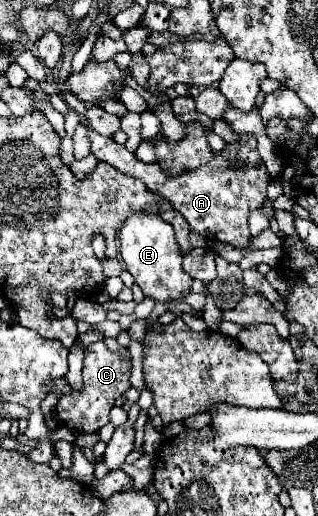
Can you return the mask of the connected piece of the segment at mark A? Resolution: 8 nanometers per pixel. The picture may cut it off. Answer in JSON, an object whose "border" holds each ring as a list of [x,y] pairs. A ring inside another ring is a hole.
{"border":[[[89,127],[89,141],[91,141],[91,153],[99,161],[105,161],[119,169],[121,173],[141,179],[149,191],[159,193],[167,201],[173,203],[175,211],[179,211],[193,233],[211,239],[229,243],[235,249],[247,249],[251,243],[251,233],[247,225],[247,217],[253,209],[259,209],[265,201],[265,189],[271,183],[271,175],[265,167],[265,163],[259,157],[257,151],[257,139],[253,135],[239,135],[235,143],[227,143],[221,151],[213,153],[213,159],[197,169],[185,169],[177,175],[171,175],[163,165],[153,163],[147,165],[139,161],[133,153],[129,153],[123,145],[115,143],[111,137],[99,135]]]}

